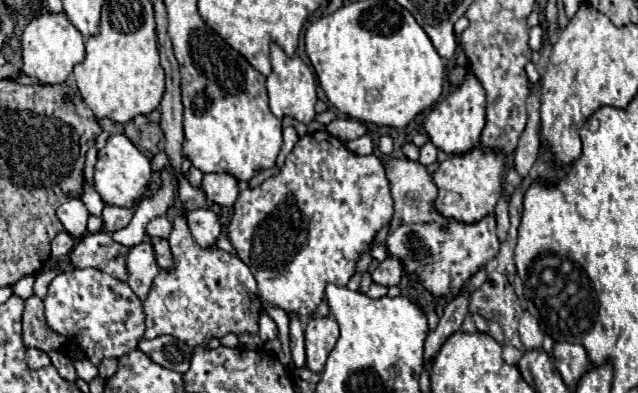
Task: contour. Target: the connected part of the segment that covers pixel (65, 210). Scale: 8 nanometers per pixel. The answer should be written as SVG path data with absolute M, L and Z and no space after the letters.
M72 199L66 201L64 205L60 205L60 209L56 211L56 215L60 217L64 229L72 235L72 237L82 237L86 233L86 221L88 221L88 209L80 199Z

